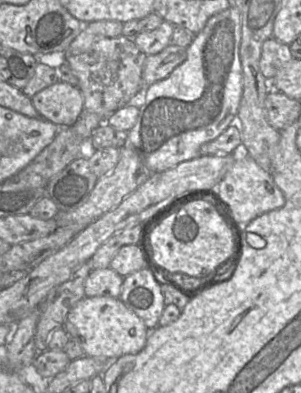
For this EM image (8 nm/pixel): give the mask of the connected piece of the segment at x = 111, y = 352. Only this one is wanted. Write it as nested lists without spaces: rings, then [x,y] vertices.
[[[96,296],[84,297],[78,301],[66,316],[63,324],[70,337],[76,341],[85,356],[118,359],[124,355],[136,354],[146,345],[148,328],[120,298]]]

